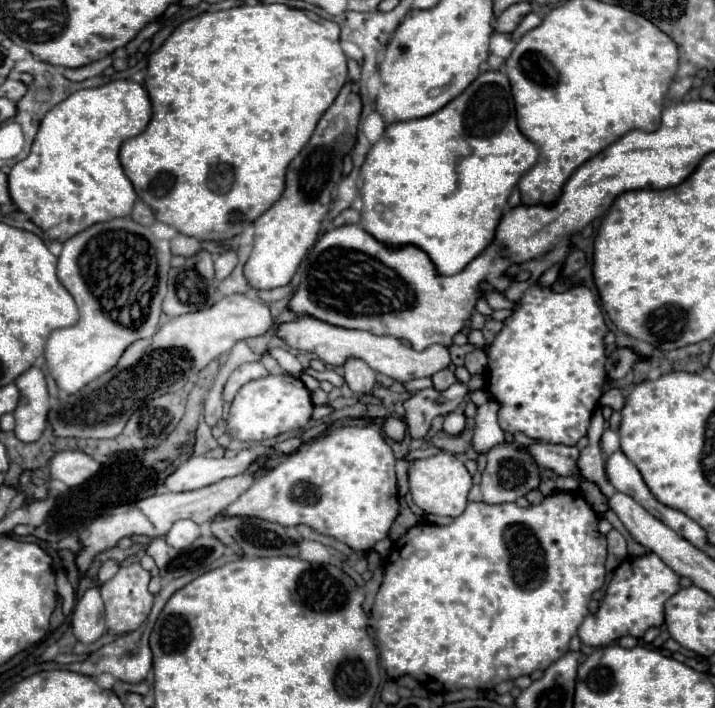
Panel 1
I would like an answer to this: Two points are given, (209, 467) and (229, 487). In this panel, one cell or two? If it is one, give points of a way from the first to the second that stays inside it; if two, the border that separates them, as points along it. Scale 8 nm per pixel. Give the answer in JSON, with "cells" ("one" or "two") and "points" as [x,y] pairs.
{"cells":"two","points":[[165,491],[176,493],[199,490],[200,488],[211,486],[224,478],[236,477],[252,467]]}

